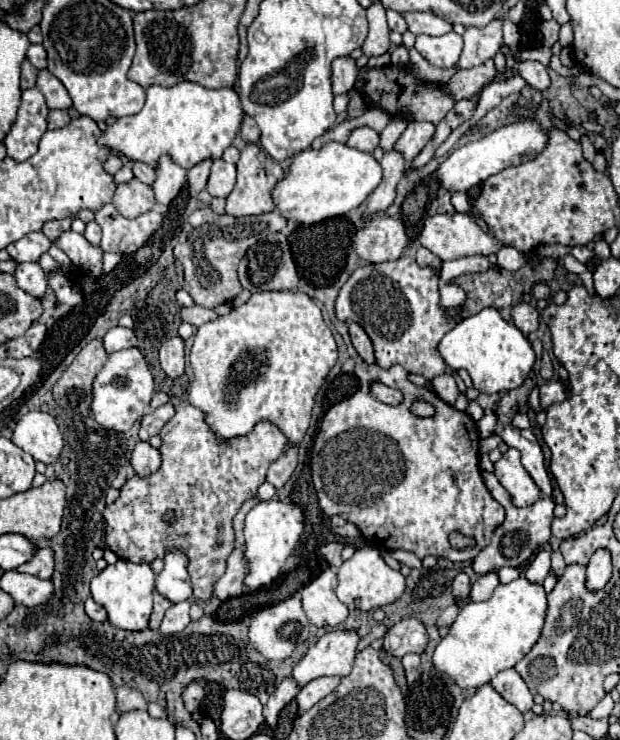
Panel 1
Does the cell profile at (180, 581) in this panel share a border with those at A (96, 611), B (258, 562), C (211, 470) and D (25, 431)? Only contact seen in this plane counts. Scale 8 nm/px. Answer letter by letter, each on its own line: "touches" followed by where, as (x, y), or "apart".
A: apart
B: apart
C: touches (187, 565)
D: apart

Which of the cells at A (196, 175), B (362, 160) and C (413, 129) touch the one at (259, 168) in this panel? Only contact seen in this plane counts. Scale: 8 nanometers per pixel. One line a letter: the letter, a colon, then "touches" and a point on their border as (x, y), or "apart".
A: apart
B: touches (274, 188)
C: apart

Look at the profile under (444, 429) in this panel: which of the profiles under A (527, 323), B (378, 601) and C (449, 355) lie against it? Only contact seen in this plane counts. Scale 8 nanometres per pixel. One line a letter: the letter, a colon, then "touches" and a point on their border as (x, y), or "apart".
A: apart
B: touches (374, 547)
C: apart

